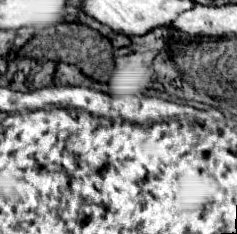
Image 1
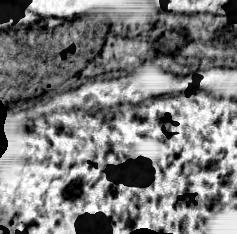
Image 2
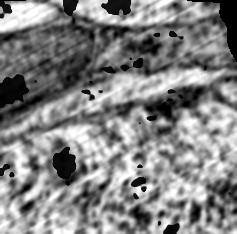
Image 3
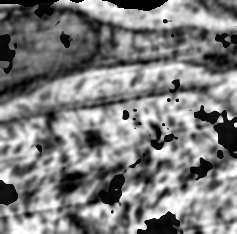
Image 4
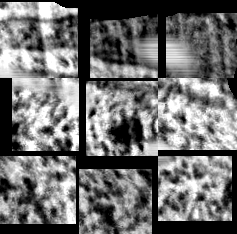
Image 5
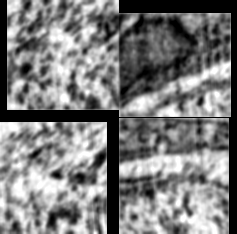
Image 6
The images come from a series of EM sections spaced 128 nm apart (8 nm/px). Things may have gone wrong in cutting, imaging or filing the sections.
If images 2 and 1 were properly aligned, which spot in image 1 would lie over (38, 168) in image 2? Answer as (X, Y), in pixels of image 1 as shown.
(215, 168)

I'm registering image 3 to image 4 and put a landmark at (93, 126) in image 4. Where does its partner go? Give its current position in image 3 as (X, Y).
(96, 130)

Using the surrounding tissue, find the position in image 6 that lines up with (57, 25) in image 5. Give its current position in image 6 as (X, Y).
(156, 135)

